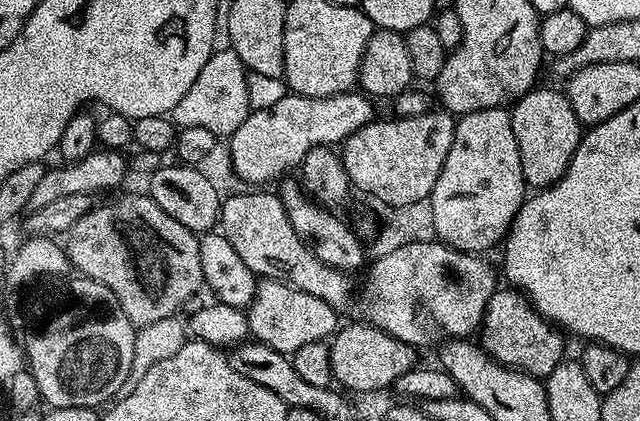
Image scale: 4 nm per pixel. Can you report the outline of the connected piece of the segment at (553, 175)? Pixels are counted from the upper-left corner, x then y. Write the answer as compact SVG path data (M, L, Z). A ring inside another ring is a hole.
M537 86L511 105L510 111L525 185L539 190L557 184L568 172L582 135L580 119L574 114L574 106L570 106L567 95L561 89L559 92L556 88Z

